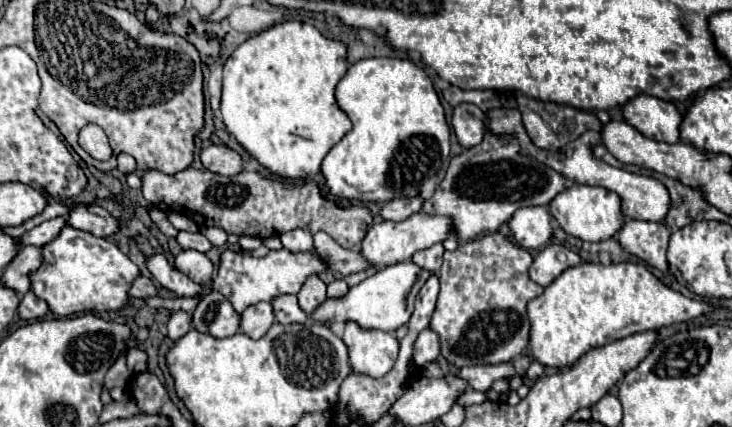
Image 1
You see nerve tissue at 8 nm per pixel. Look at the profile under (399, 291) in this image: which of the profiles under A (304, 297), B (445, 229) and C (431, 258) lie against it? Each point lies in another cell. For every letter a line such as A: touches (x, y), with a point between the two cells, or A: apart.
A: touches (317, 306)
B: touches (394, 263)
C: touches (416, 264)

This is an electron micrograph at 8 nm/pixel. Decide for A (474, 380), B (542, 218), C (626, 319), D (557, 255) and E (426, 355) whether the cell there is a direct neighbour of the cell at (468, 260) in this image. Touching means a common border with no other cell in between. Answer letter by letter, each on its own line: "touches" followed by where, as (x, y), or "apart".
A: touches (484, 364)
B: touches (520, 245)
C: touches (529, 318)
D: touches (530, 277)
E: touches (439, 339)

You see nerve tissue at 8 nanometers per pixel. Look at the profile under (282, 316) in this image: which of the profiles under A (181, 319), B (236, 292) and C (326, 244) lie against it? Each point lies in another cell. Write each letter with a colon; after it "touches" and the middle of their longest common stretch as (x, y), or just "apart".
A: apart
B: touches (284, 294)
C: apart

